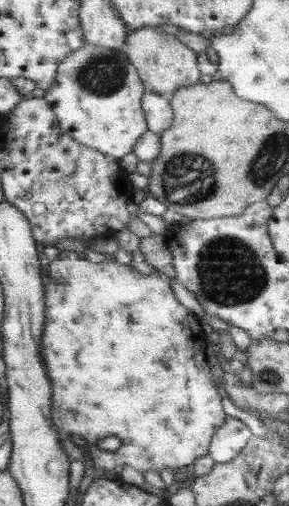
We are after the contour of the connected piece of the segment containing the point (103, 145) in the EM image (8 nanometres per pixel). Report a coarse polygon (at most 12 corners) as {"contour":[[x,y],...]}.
{"contour":[[87,43],[44,91],[65,132],[120,160],[149,130],[126,52]]}

